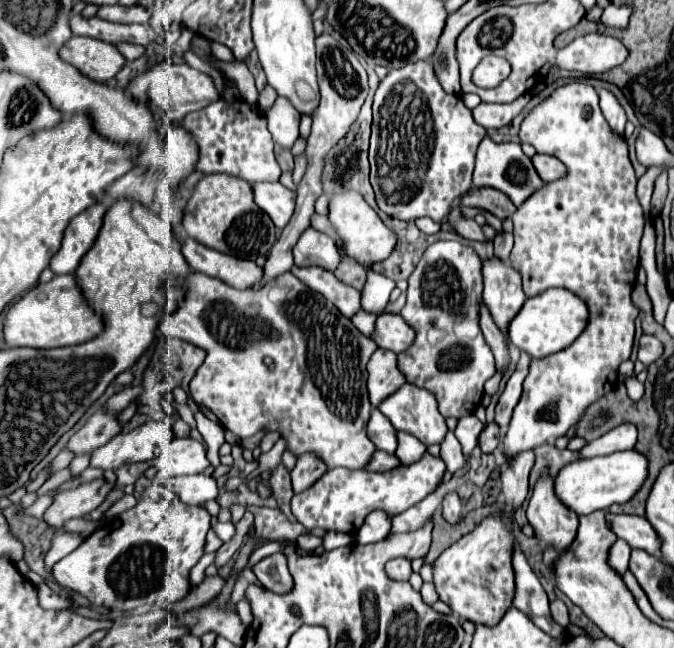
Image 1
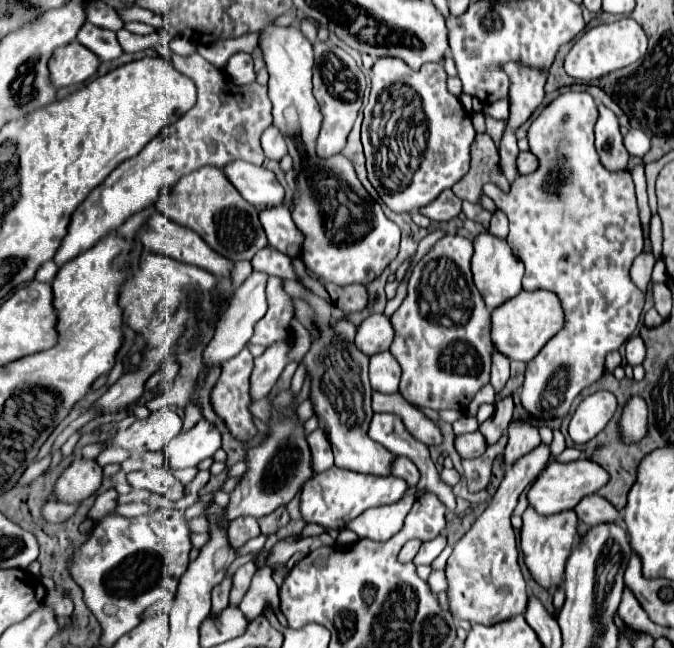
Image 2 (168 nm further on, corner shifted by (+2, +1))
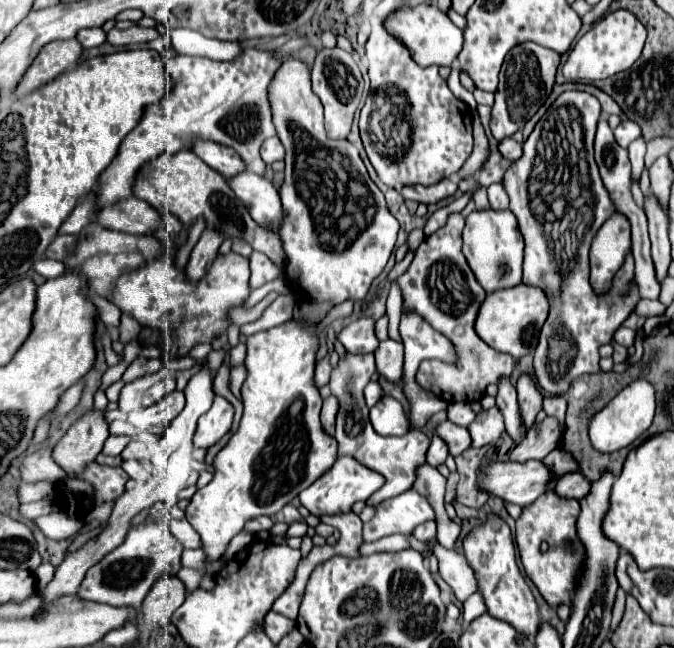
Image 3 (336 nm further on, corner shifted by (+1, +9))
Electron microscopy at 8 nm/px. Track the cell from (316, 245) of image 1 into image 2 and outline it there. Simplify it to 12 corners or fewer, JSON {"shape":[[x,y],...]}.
{"shape":[[262,206],[258,218],[268,242],[300,256],[302,234],[288,206]]}

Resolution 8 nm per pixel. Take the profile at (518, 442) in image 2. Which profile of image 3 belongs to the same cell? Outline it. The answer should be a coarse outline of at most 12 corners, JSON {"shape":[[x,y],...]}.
{"shape":[[529,374],[517,382],[523,426],[529,430],[543,396]]}

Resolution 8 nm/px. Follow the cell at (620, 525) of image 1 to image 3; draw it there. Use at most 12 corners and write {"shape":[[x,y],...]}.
{"shape":[[581,472],[559,478],[555,492],[563,498],[581,500],[591,490]]}

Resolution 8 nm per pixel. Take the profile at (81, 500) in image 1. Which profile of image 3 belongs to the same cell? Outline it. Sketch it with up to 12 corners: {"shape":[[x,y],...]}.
{"shape":[[103,412],[75,422],[53,448],[69,478],[101,454],[109,430]]}

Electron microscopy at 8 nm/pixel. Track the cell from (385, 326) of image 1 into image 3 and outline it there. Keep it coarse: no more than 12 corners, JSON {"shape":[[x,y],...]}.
{"shape":[[363,316],[339,332],[353,354],[375,352],[375,320]]}

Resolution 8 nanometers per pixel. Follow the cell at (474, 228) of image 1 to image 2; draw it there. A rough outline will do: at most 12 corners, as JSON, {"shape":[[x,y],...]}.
{"shape":[[444,190],[420,208],[430,220],[444,222],[460,214],[460,198]]}

